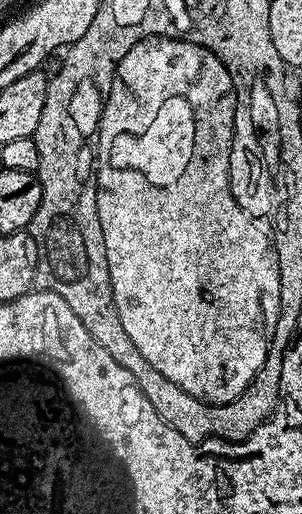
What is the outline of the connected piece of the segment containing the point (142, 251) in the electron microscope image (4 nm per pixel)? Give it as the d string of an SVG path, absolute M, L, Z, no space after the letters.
M150 36L140 39L126 52L117 66L112 85L116 92L112 92L112 104L108 104L108 116L104 116L104 152L97 157L96 175L96 181L100 183L100 238L112 308L117 311L117 319L121 319L122 326L126 326L126 334L133 339L136 353L140 353L152 371L203 408L228 408L228 405L236 404L248 389L255 387L260 372L267 367L274 347L274 330L278 330L282 298L273 237L267 231L264 233L259 228L261 225L248 216L232 197L229 174L234 153L232 138L237 94L231 76L219 57L198 43L179 37Z

